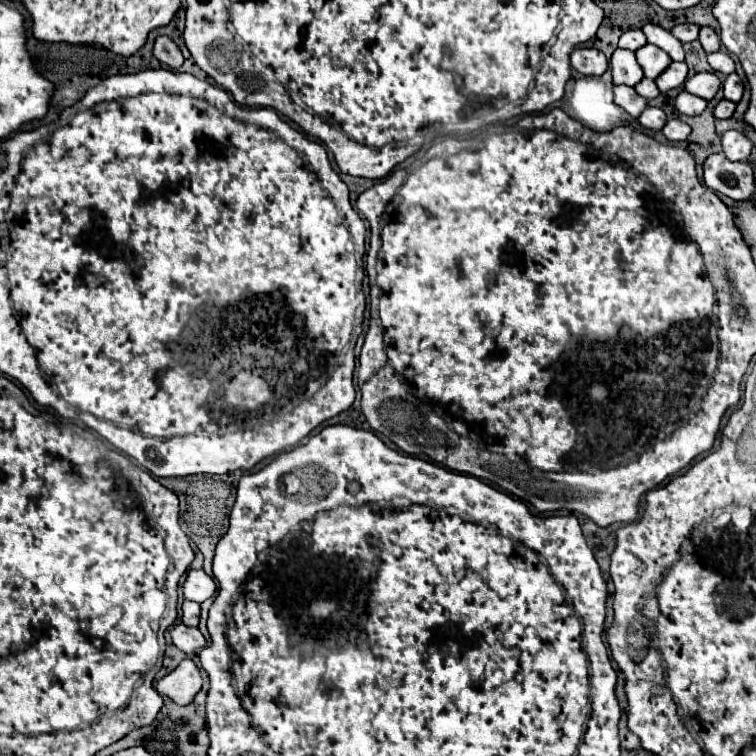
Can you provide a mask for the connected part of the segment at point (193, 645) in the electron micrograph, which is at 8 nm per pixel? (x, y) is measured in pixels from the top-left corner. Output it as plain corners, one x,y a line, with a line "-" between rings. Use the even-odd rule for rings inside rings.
184,623
174,625
174,629
172,629
172,641
186,655
194,655
194,653
198,653
206,645
202,633
196,627
186,627

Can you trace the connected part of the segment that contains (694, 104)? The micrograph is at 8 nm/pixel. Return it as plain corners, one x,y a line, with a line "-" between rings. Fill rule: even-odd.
682,91
678,97
676,97
676,109
684,115
700,115
704,109
706,109
708,101
702,99
702,97
696,97
696,95
690,95
688,91

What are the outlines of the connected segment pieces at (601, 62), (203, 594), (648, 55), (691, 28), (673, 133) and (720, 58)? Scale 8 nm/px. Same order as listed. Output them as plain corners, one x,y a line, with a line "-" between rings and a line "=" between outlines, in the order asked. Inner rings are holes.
594,47
574,49
570,55
570,63
582,75
602,75
608,69
608,59
=
190,569
184,583
184,597
196,603
204,603
216,591
216,583
204,569
=
644,45
636,51
636,59
640,63
640,67
644,69
644,75
648,79
656,79
662,71
668,69
668,65
672,63
670,57
666,57
666,53
662,53
658,47
654,45
=
684,23
684,25
676,25
672,29
672,35
676,39
680,39
682,43
690,43
690,41
698,39
698,31
700,31
700,25
688,25
688,23
=
670,119
666,125
664,125
664,129
662,129
662,133
670,139
670,141
686,141
688,139
688,135
690,135
690,125
688,123
684,123
684,121
680,121
680,119
=
716,51
716,53
710,53
708,55
708,63
710,67
716,71
716,73
722,73
722,75
730,75
734,73
734,61
728,53
724,51

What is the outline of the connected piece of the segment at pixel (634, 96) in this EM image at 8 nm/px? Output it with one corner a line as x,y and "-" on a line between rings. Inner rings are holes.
616,85
614,87
614,101
616,105
620,105
628,115
632,115
634,119
646,109
648,101
644,97
640,97
632,87
628,85

